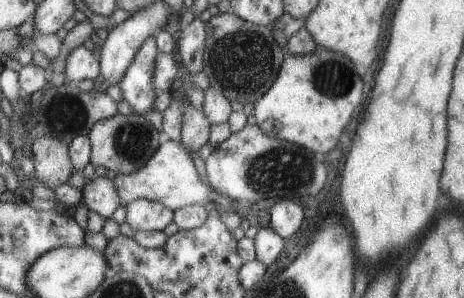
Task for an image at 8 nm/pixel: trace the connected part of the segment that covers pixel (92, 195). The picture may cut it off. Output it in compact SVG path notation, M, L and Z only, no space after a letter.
M96 175L83 187L83 203L89 210L96 211L107 219L123 204L115 182L109 177Z

